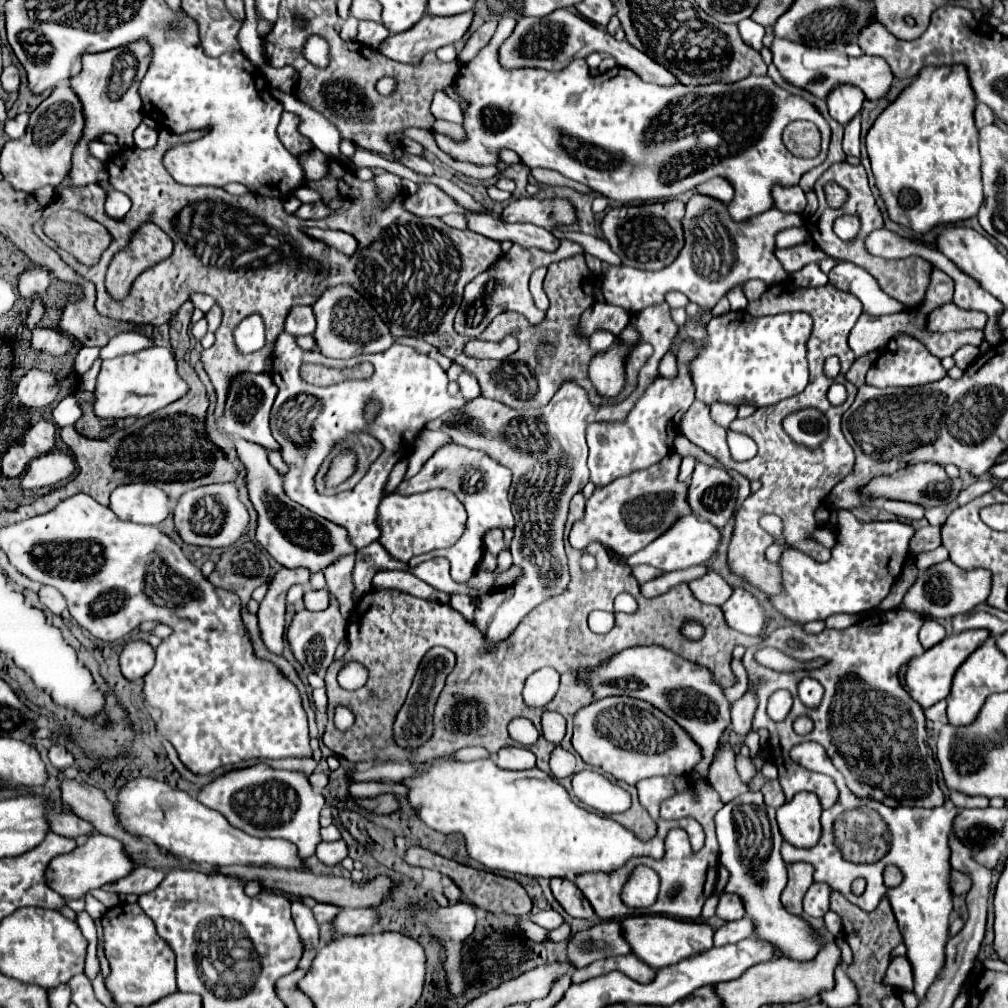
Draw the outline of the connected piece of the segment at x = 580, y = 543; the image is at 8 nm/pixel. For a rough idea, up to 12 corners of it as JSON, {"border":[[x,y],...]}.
{"border":[[672,452],[586,500],[572,548],[626,558],[692,514]]}

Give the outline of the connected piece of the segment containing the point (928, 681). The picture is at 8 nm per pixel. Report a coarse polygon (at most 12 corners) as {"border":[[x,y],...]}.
{"border":[[946,636],[902,666],[904,688],[924,708],[950,694],[956,668],[990,638]]}

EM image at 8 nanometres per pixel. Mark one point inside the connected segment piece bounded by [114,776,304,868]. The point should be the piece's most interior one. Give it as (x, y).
(147, 808)

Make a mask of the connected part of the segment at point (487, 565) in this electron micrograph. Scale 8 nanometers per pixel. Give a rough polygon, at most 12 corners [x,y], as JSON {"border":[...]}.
{"border":[[484,552],[478,564],[482,572],[498,572],[498,558]]}

